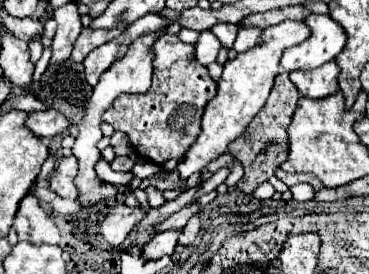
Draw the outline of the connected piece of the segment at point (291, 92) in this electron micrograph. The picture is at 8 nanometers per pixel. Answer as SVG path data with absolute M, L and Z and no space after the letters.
M280 72L276 76L274 88L272 88L262 112L250 122L248 130L228 146L228 152L234 158L238 158L240 164L244 166L244 176L236 184L236 188L242 194L250 196L262 182L270 180L274 176L274 170L286 160L286 154L288 154L288 124L290 124L290 120L294 116L298 98L300 98L300 92L290 82L288 72Z

